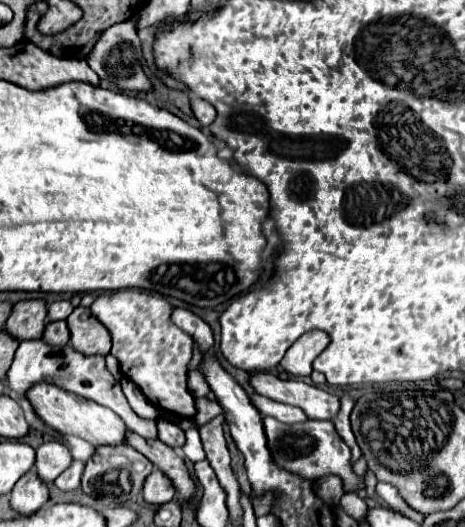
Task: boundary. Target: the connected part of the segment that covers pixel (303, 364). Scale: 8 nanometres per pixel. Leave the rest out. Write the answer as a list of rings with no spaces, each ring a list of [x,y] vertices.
[[[321,330],[303,334],[285,354],[281,366],[293,376],[309,376],[313,372],[313,360],[329,346],[329,336]]]

